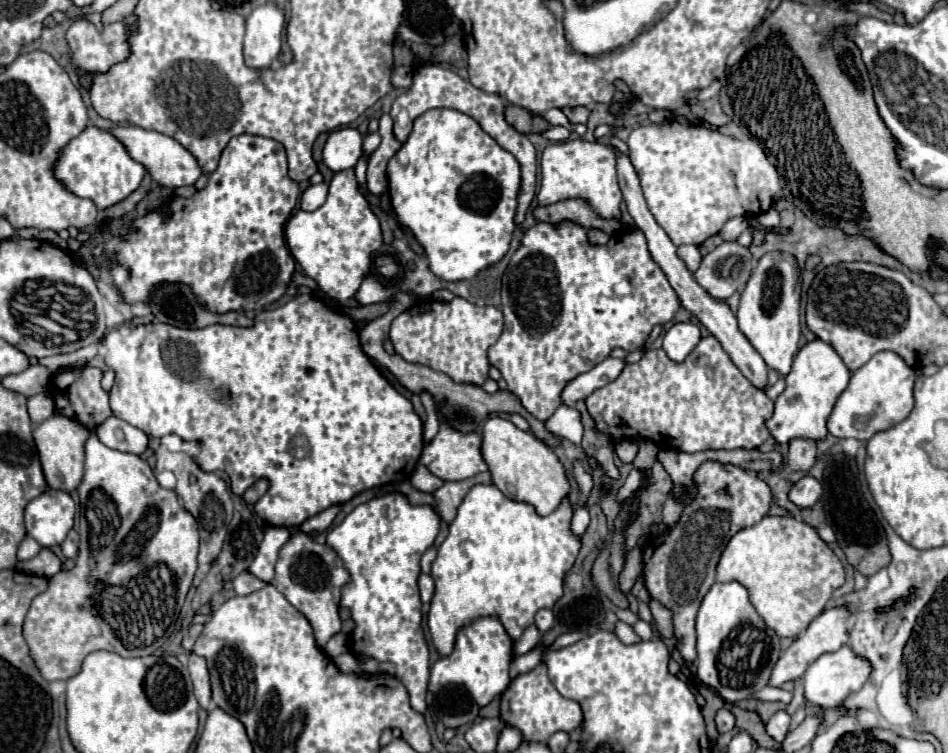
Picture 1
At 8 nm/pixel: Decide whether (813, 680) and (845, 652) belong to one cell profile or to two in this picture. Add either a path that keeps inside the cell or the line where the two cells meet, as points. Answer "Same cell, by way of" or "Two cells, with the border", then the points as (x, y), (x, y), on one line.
Same cell, by way of (825, 665)

